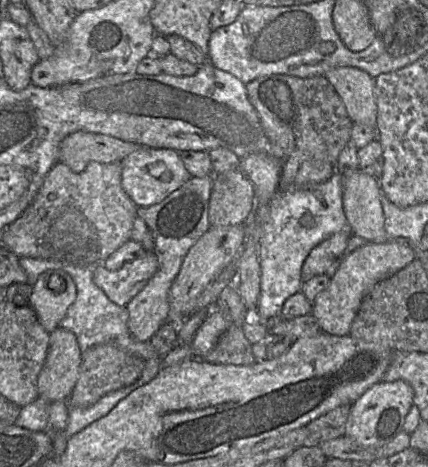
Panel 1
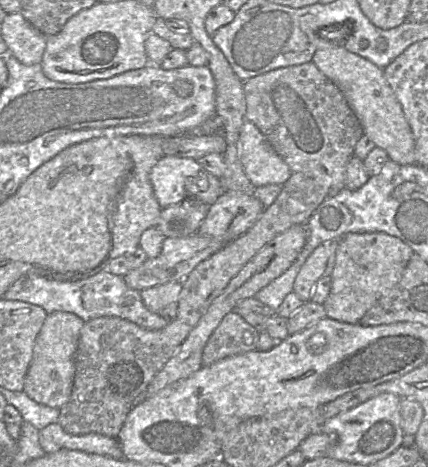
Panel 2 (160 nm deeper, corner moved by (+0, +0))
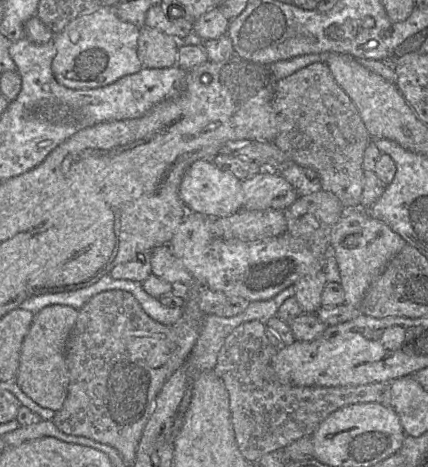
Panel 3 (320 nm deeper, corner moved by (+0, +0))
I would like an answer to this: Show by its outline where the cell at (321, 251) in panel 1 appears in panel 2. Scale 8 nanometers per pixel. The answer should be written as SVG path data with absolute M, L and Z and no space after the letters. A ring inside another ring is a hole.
M328 244L319 245L301 266L294 281L294 292L304 302L311 300L316 282L324 275L329 258Z

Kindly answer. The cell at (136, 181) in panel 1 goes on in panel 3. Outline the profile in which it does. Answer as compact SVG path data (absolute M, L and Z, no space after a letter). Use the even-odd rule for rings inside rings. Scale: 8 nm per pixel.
M197 160L186 170L179 186L179 196L189 212L222 218L243 209L241 182L232 173L217 168L211 160Z

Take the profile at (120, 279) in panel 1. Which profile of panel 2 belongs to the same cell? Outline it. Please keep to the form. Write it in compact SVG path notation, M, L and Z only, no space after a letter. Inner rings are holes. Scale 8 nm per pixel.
M198 231L185 237L165 238L161 252L154 258L147 258L139 267L123 276L128 287L143 290L170 281L182 281L199 263L211 257L224 247L223 241L202 236Z

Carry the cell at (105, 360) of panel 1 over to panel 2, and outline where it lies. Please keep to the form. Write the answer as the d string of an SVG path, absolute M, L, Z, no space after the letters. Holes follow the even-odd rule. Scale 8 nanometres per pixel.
M300 172L292 173L273 204L264 209L248 231L199 263L181 281L177 316L162 329L145 329L113 316L85 321L78 340L72 394L60 409L58 424L73 435L98 433L117 438L129 412L136 405L136 397L146 391L230 280L277 235L294 225L305 224L327 197L327 189L318 181Z

